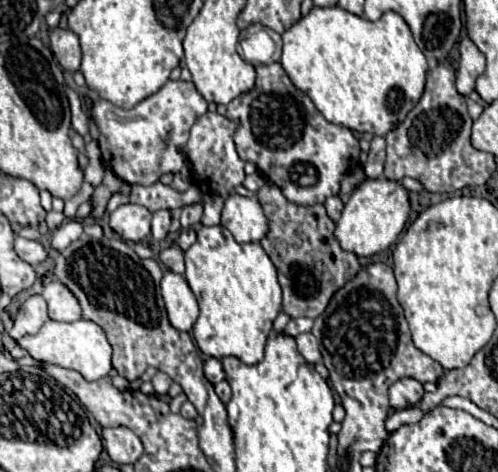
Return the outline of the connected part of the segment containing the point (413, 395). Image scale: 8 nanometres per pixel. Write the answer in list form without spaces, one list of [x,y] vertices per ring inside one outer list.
[[[401,378],[389,388],[389,404],[395,410],[409,408],[409,406],[415,406],[423,398],[423,394],[425,394],[425,390],[417,380]]]

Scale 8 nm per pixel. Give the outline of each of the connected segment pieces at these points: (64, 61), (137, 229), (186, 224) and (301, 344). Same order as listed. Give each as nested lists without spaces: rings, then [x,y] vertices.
[[[53,28],[51,32],[51,50],[57,62],[69,70],[79,70],[81,64],[81,48],[79,48],[79,36],[69,28]]]
[[[125,204],[109,216],[109,226],[123,240],[139,242],[151,234],[151,212],[137,204]]]
[[[185,206],[181,212],[181,228],[195,228],[201,224],[203,208],[201,206]]]
[[[311,332],[299,334],[299,336],[295,338],[295,342],[297,342],[297,348],[299,348],[301,356],[303,356],[307,362],[315,364],[315,362],[319,362],[319,360],[321,360],[321,352],[319,352],[317,338],[315,338]]]

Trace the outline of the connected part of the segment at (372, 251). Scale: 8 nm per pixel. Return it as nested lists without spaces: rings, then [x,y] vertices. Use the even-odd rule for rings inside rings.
[[[387,178],[365,180],[355,188],[349,202],[345,204],[343,214],[341,214],[341,218],[337,222],[337,228],[335,228],[335,238],[345,252],[353,252],[355,256],[369,258],[369,256],[375,256],[375,254],[379,254],[379,252],[383,252],[383,250],[387,250],[389,246],[395,244],[397,236],[405,228],[407,216],[409,216],[409,198],[407,198],[407,190],[399,182],[389,182]]]

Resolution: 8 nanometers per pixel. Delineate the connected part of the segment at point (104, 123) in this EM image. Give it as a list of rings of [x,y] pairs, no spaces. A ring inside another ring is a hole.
[[[169,80],[159,92],[139,102],[135,108],[123,110],[113,106],[111,102],[99,98],[93,100],[91,106],[85,108],[89,118],[95,120],[99,128],[99,148],[103,164],[113,170],[113,174],[127,184],[151,186],[159,182],[159,178],[167,172],[175,172],[173,166],[179,160],[187,160],[185,152],[177,152],[185,148],[189,140],[189,130],[199,116],[207,112],[205,98],[195,90],[193,82],[185,80]]]

